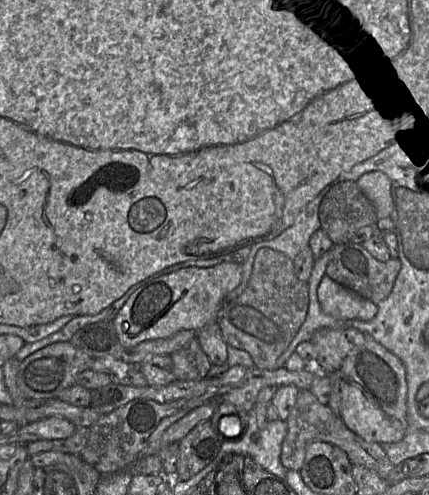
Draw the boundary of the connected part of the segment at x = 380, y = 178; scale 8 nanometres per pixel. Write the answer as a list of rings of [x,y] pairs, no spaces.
[[[382,171],[370,172],[356,181],[370,199],[378,219],[388,218],[394,209],[393,183]]]

